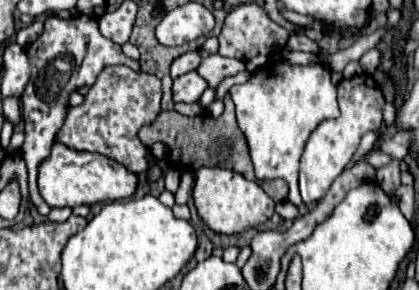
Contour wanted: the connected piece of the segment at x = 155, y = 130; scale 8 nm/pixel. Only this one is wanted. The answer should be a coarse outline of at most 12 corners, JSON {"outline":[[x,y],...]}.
{"outline":[[231,96],[219,118],[175,110],[139,130],[179,168],[219,166],[255,182]]}

